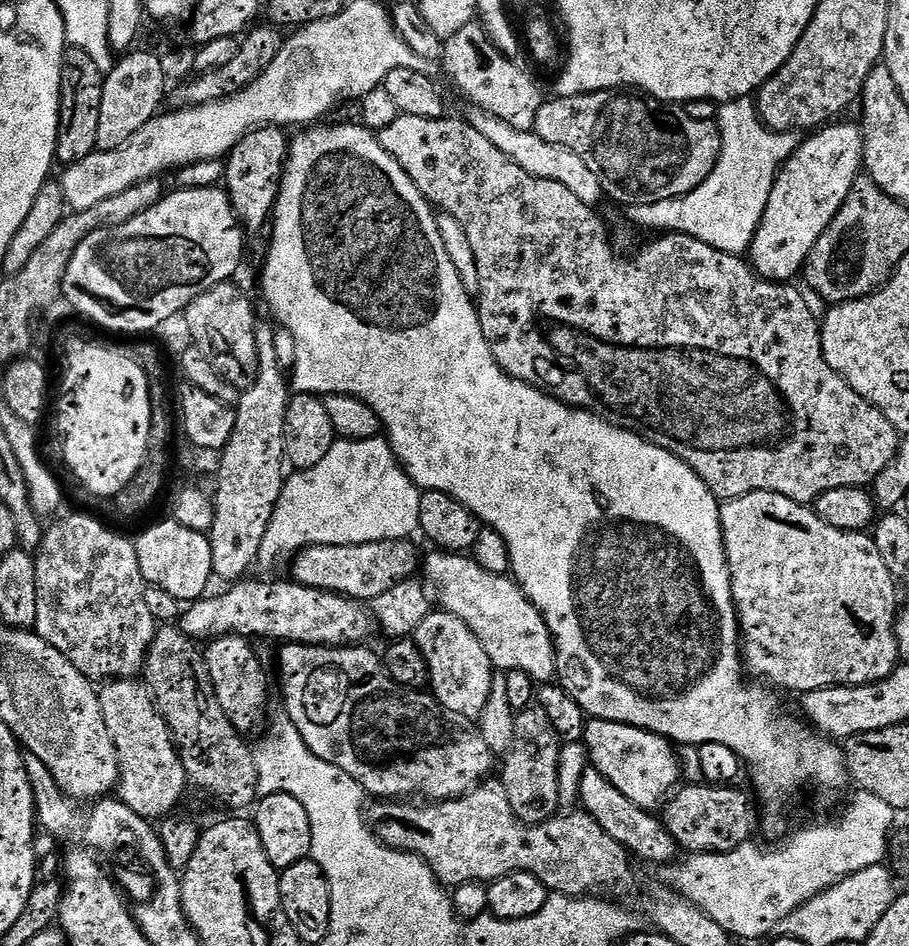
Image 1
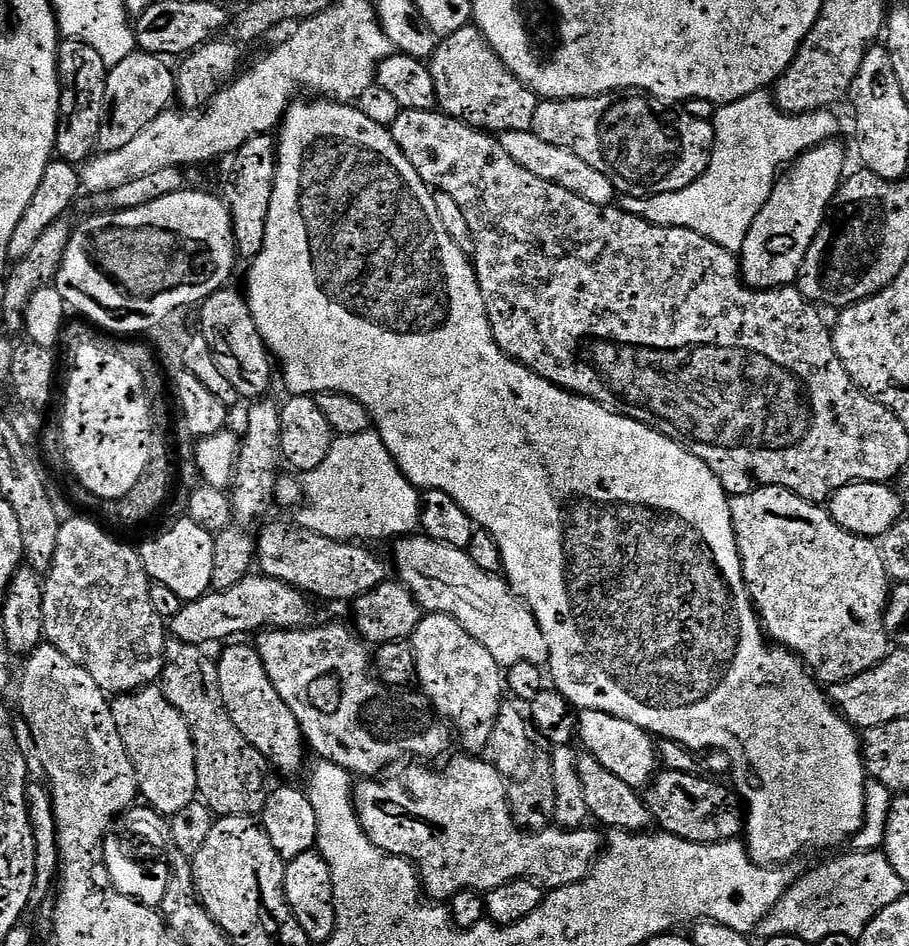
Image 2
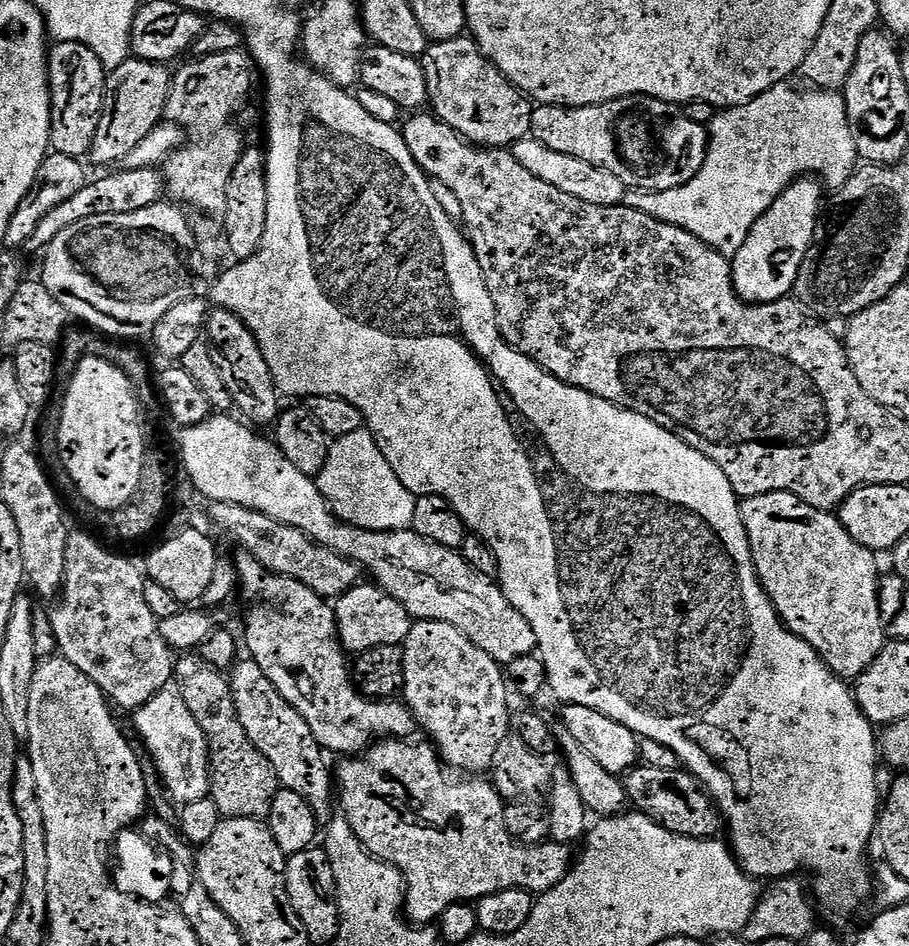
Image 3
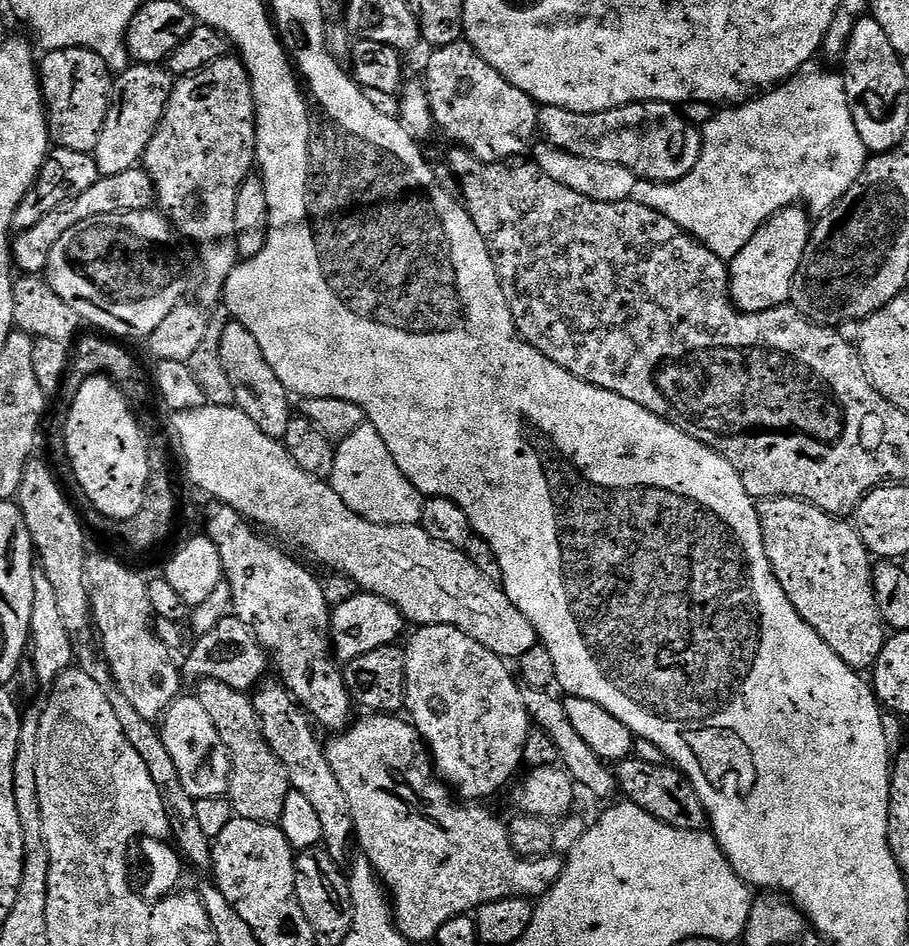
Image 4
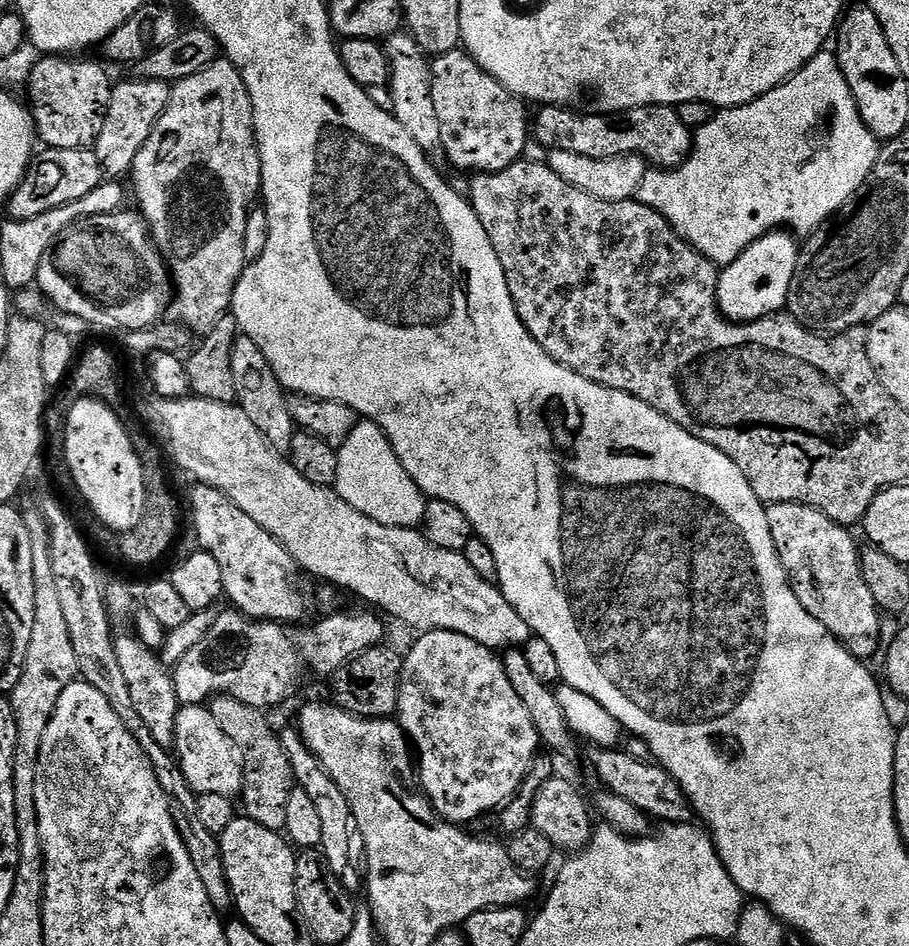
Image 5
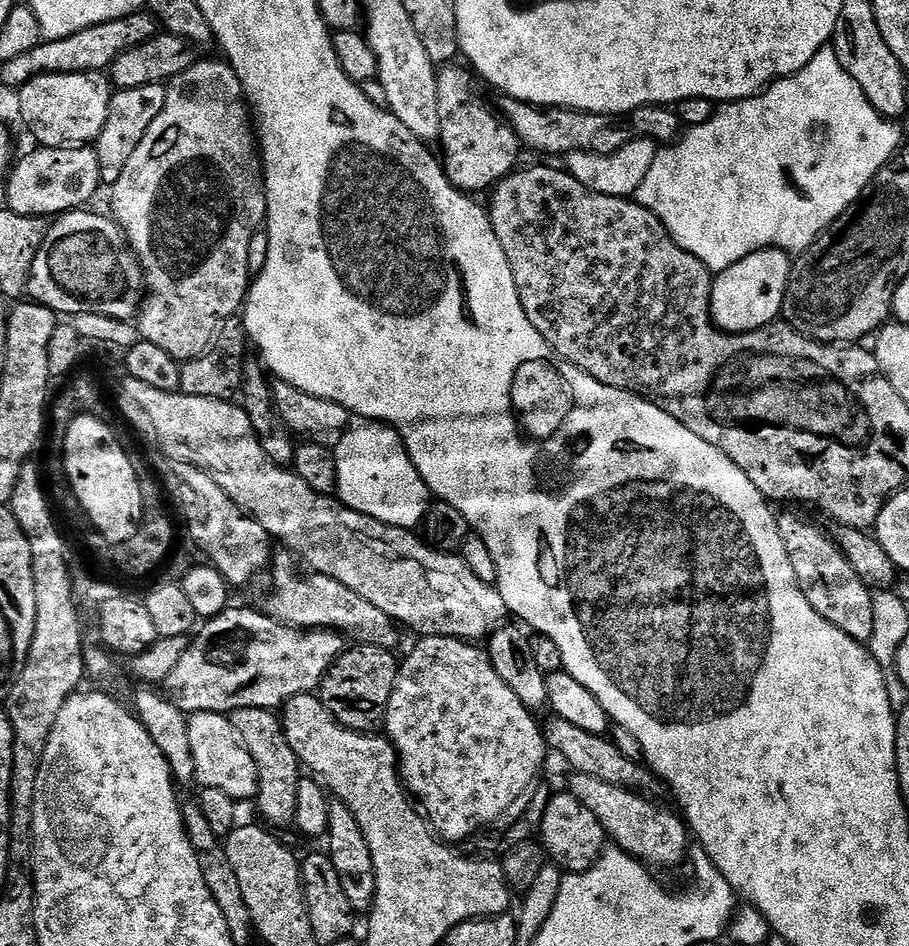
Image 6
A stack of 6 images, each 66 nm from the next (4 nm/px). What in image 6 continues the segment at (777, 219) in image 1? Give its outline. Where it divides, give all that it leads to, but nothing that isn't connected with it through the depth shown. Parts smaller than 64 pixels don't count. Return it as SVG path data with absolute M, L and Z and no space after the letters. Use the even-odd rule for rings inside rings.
M773 246L771 248L763 248L761 252L750 254L746 258L742 258L734 266L727 268L725 272L719 273L719 275L717 275L712 281L712 299L710 301L710 307L712 310L713 321L715 321L715 323L719 325L721 329L727 330L733 334L738 332L757 332L759 328L764 328L767 324L773 323L773 321L779 317L776 315L778 315L779 312L783 310L784 304L786 308L786 301L788 300L788 279L792 273L792 266L793 261L790 259L789 253L781 252L779 247Z

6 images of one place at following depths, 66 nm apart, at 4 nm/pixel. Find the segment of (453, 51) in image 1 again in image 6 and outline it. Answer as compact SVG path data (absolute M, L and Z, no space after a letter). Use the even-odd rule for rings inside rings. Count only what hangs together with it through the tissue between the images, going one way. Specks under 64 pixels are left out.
M441 67L436 74L440 119L438 144L444 147L442 167L450 183L465 194L477 194L483 188L488 190L499 184L505 176L512 175L517 167L516 159L522 153L522 145L512 125L499 115L496 117L491 106L476 93L477 81L473 73L467 67L456 67Z

